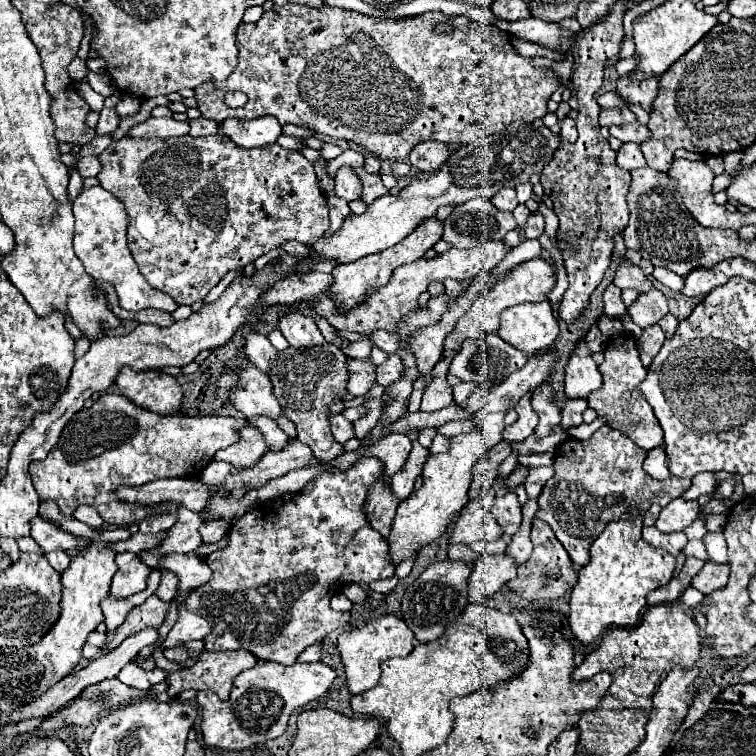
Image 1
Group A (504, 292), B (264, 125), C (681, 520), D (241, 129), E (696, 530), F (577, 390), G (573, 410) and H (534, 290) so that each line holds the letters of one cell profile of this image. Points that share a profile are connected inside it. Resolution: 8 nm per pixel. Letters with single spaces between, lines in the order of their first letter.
A H
B D
C
E
F
G

